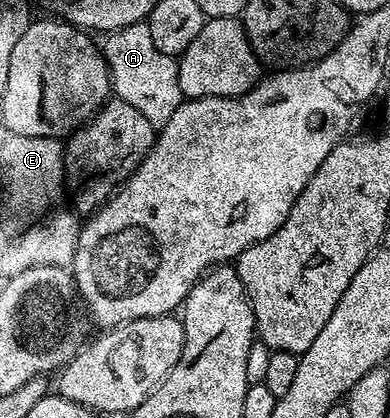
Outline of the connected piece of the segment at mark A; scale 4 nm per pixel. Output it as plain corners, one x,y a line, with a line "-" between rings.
146,21
117,28
106,35
102,55
108,62
110,85
114,95
134,106
155,126
163,125
185,98
179,90
178,66
174,56
163,54
151,36

